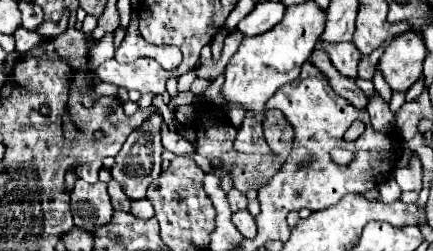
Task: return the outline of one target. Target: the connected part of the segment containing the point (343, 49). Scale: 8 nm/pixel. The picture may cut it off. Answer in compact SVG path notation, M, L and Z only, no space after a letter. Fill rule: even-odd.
M319 40L319 48L323 48L323 50L329 54L333 66L335 66L341 74L345 74L345 76L349 76L349 78L355 78L355 76L357 76L357 62L359 62L361 54L357 52L355 44L351 44L351 42L323 44L323 40Z

